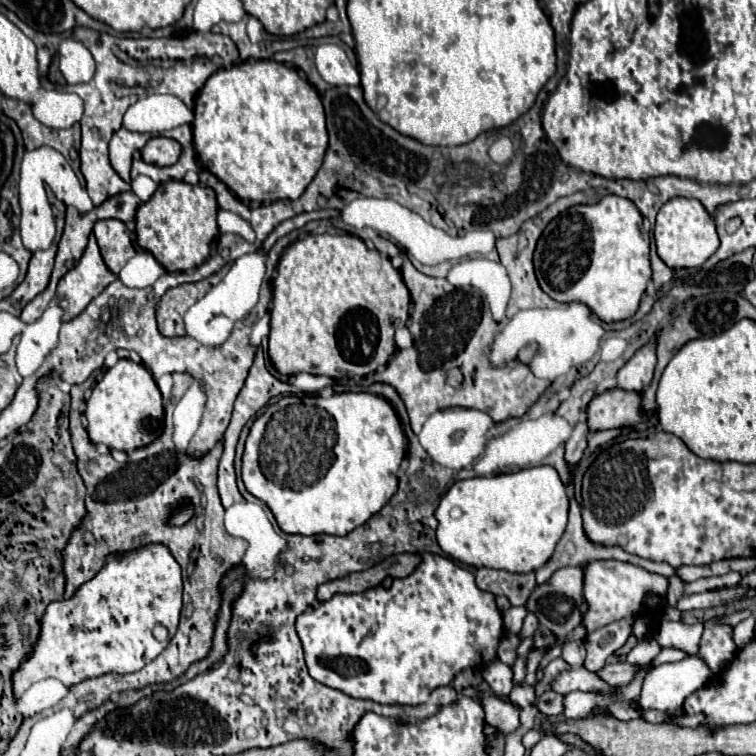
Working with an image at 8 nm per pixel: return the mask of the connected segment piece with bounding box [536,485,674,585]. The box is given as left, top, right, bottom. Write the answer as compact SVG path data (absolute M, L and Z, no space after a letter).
M569 485L566 487L566 491L570 499L570 519L568 519L568 527L566 527L566 531L564 531L562 539L558 541L556 551L554 551L552 559L550 559L550 561L548 561L548 563L540 569L540 571L536 571L536 585L546 583L546 581L552 577L552 573L554 573L554 571L558 571L558 569L562 569L562 567L568 567L568 565L586 567L588 563L592 563L592 561L602 561L602 559L616 559L616 561L632 563L632 565L638 565L638 567L642 567L642 569L646 569L646 571L650 571L650 573L658 573L658 575L664 575L664 577L672 577L672 575L674 575L674 569L672 569L668 563L656 563L656 561L640 559L640 557L636 557L636 555L628 555L628 553L626 553L624 549L620 549L620 547L596 547L596 545L592 545L592 543L588 543L588 539L586 539L586 535L584 535L584 529L582 529L580 507L578 507L578 503L574 501L573 486Z

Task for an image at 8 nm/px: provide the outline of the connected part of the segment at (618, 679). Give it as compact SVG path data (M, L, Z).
M616 661L616 663L606 665L606 667L598 673L598 677L602 677L604 681L608 681L610 685L620 685L620 687L622 687L622 685L632 683L632 681L636 679L636 673L638 673L640 669L646 669L646 673L648 673L648 671L654 669L654 665L652 665L652 663L632 665L632 663L628 663L628 661Z

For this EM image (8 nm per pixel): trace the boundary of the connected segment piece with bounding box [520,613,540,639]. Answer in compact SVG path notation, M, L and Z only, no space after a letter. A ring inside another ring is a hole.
M528 613L526 619L524 619L524 627L522 627L522 631L520 631L520 637L522 637L522 639L524 639L524 637L530 637L538 627L540 627L540 623L538 623L536 615L534 615L534 613Z

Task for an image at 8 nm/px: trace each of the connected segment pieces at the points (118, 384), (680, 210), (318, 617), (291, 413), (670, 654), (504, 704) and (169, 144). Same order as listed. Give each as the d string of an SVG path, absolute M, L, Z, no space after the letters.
M120 359L104 373L86 401L84 415L88 419L88 435L92 443L102 443L108 449L118 449L124 453L154 443L164 431L166 417L162 395L154 383L154 377L144 365L138 365L132 359Z
M674 197L662 205L662 209L658 211L654 237L658 255L670 269L700 267L720 247L714 219L706 213L704 205L698 199L686 199L686 197Z
M424 553L416 571L404 579L396 579L390 589L374 587L356 595L334 595L330 601L308 609L296 619L306 665L310 675L346 695L370 699L382 705L422 705L438 687L446 687L454 677L474 665L492 665L498 661L498 645L504 633L502 613L496 607L494 595L480 591L474 575L458 567L452 559Z
M334 393L330 397L320 397L320 395L290 395L290 397L282 397L280 401L268 405L268 409L264 411L264 415L260 415L250 429L248 441L246 441L246 449L244 449L244 463L242 463L242 481L248 489L248 493L252 493L256 499L264 501L270 511L274 513L278 527L284 533L298 533L298 535L338 535L344 537L348 535L352 529L364 525L372 515L376 515L390 499L392 495L398 491L398 471L402 465L402 459L406 455L406 437L404 431L400 427L400 419L396 415L396 411L392 409L392 405L374 393Z
M668 647L668 649L664 649L656 659L654 659L654 663L666 663L666 661L680 661L680 659L684 659L686 657L686 653L682 651L682 649L676 649L676 647Z
M488 695L488 697L484 697L482 705L486 711L486 723L494 725L500 733L508 735L518 729L520 715L518 715L518 709L514 707L512 701L504 701L498 697L494 699L494 695Z
M152 137L142 149L142 159L146 163L160 167L174 165L178 157L180 157L180 145L174 139L166 139L166 137Z

